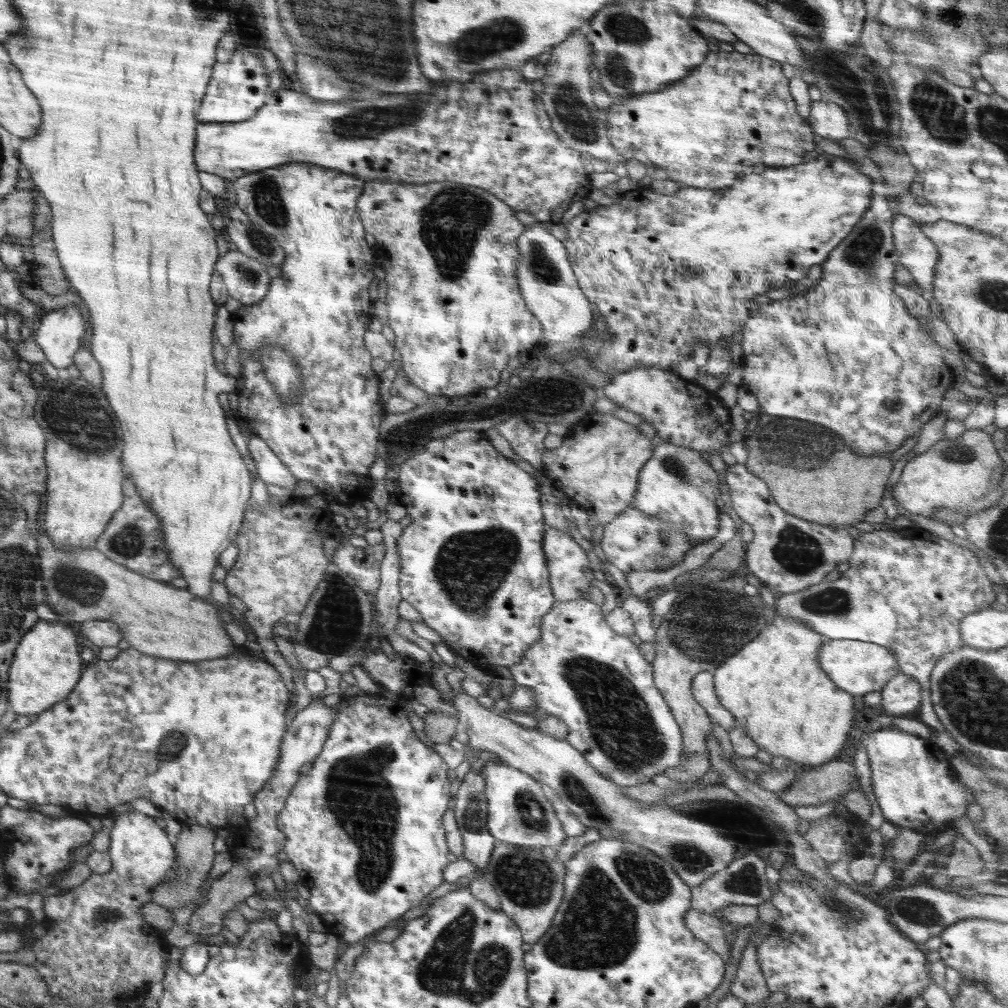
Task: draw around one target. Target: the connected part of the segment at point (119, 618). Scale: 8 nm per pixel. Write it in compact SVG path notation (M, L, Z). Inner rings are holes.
M38 530L41 544L42 578L46 580L46 604L56 610L60 623L80 624L93 620L114 621L130 647L150 656L186 662L212 660L218 656L230 656L236 652L236 644L226 633L225 623L220 620L218 608L211 599L198 597L175 583L164 583L142 576L117 561L110 560L96 548L58 548L44 530Z

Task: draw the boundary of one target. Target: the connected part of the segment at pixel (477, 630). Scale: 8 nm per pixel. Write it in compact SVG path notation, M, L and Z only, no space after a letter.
M461 430L442 438L426 443L416 454L411 454L402 467L398 468L397 490L402 493L398 498L399 504L406 508L412 523L406 526L404 533L398 538L398 555L400 555L401 574L399 578L399 592L401 598L410 603L420 612L424 624L430 626L442 637L442 641L452 649L457 656L476 664L493 673L497 666L508 667L522 659L522 653L530 649L530 645L540 640L542 616L546 615L554 606L554 596L549 586L549 572L546 568L546 556L542 548L545 523L541 509L541 491L536 479L524 472L502 456L492 443L477 431Z

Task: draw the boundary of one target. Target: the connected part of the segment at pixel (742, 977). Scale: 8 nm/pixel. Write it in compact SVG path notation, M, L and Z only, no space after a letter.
M758 930L749 938L738 966L738 972L729 988L729 994L743 1001L745 1005L760 1004L772 994L759 966L756 948L751 942L751 939L754 939L757 934Z

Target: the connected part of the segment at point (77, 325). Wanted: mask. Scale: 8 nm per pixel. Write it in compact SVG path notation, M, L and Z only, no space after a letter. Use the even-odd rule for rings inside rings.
M72 303L44 314L31 338L44 351L48 362L64 374L83 345L80 342L86 323L78 306Z

